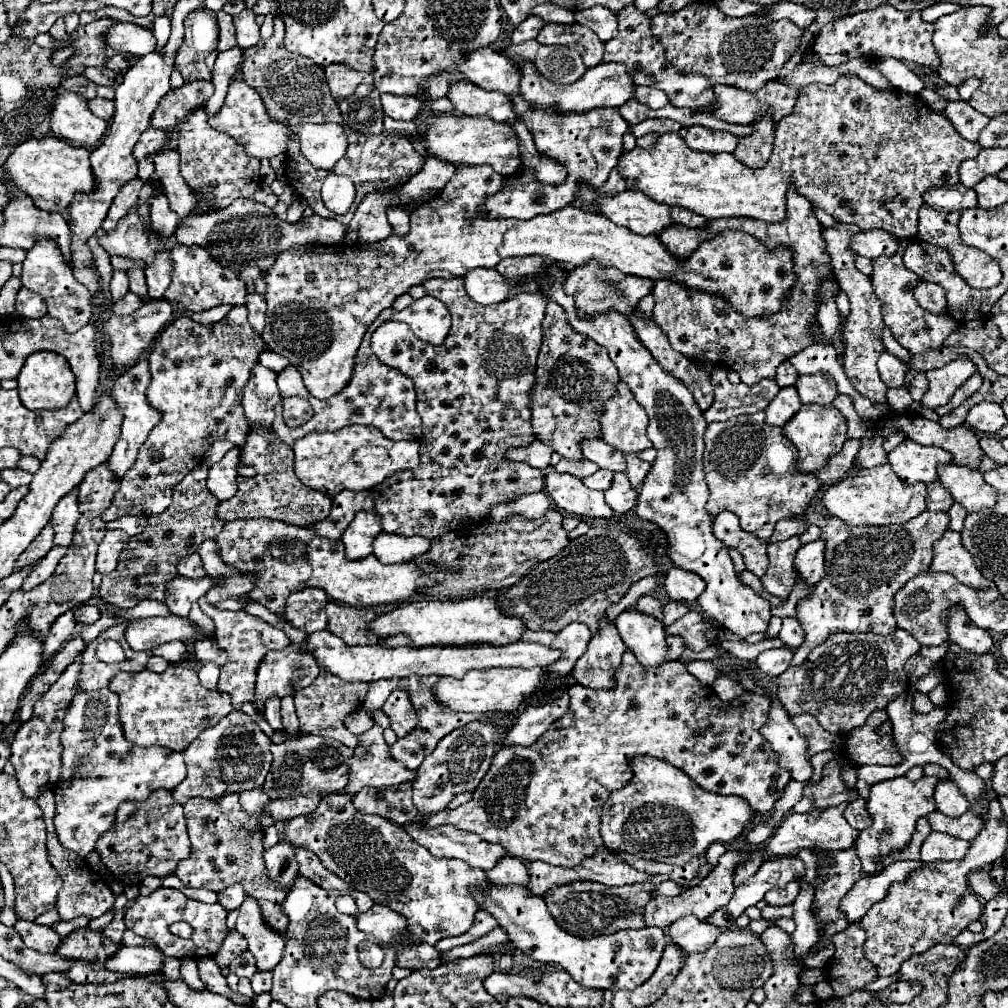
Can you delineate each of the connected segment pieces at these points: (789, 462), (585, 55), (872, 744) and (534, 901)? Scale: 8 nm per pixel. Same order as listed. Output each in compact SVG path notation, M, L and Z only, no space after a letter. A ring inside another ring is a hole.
M764 411L740 415L736 425L710 423L704 441L704 473L710 487L708 513L736 513L740 527L748 533L756 533L762 541L768 541L776 521L804 513L810 499L820 489L814 473L798 473L796 447L784 437L780 427L766 425Z
M548 23L538 33L536 41L542 45L566 45L570 49L576 49L582 55L582 61L586 67L594 67L602 63L604 43L596 37L594 31L578 23L572 23L572 25Z
M886 709L874 711L862 729L847 734L844 753L854 765L898 765L902 757L894 749L892 735L880 737L876 727L888 719Z
M490 885L490 891L486 893L476 891L474 899L478 901L480 909L486 909L498 919L498 925L506 929L508 939L514 943L516 949L532 955L536 961L560 965L572 975L574 981L578 981L584 987L610 989L614 993L620 989L634 991L656 971L662 951L668 943L664 931L658 927L642 927L638 931L624 929L614 935L602 935L590 939L574 937L566 933L554 921L554 917L550 917L550 911L546 909L542 895L534 895L530 889L524 889L520 885L510 887Z

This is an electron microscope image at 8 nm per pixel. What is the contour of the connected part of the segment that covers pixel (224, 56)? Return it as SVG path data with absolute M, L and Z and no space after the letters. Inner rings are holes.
M234 47L230 51L218 51L216 65L212 69L212 83L216 89L214 89L214 95L206 101L206 113L208 115L218 113L218 109L222 107L228 85L234 79L234 75L238 73L240 63L242 63L242 49L240 47Z

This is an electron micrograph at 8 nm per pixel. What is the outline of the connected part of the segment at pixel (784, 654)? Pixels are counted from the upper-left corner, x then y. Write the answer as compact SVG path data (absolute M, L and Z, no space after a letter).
M778 647L778 649L768 649L756 657L756 665L766 673L766 675L780 675L790 667L792 659L792 649L788 647Z

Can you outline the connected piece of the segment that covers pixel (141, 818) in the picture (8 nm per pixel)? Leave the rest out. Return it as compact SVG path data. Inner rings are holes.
M164 789L152 793L142 803L122 803L116 811L116 825L98 839L96 851L112 875L126 885L138 885L146 875L172 875L176 871L176 863L190 855L182 805Z

